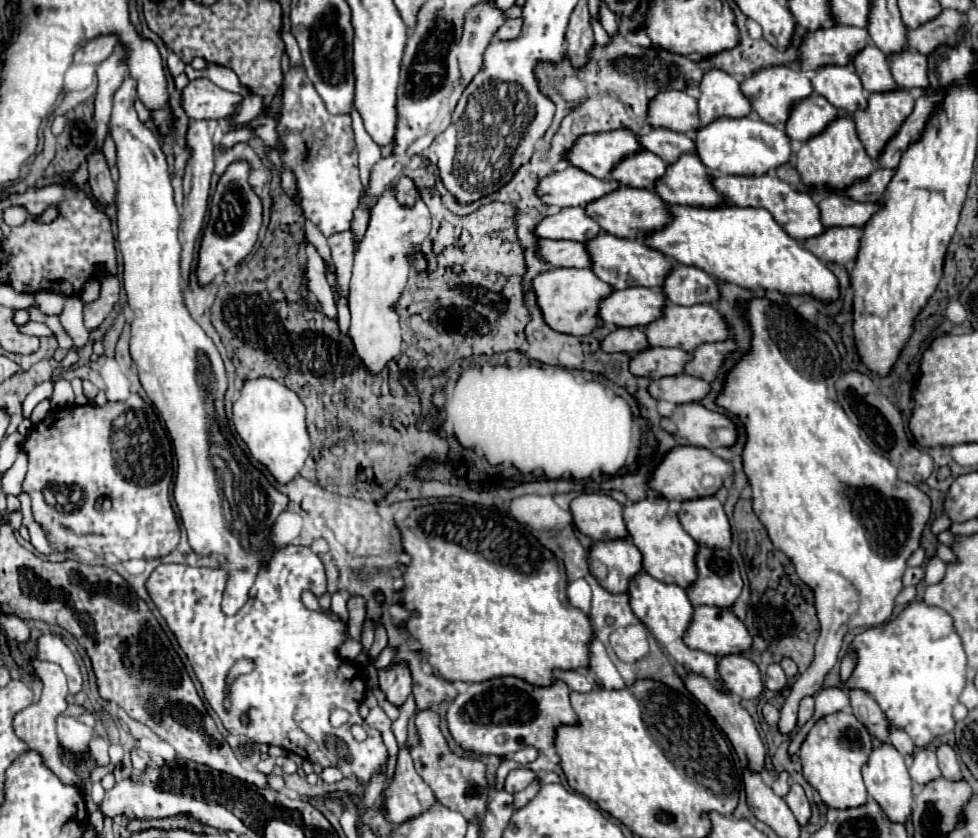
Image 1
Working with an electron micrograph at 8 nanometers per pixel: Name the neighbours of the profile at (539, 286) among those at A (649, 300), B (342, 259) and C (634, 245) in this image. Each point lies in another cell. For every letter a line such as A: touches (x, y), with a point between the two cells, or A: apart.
A: touches (598, 306)
B: apart
C: touches (599, 278)

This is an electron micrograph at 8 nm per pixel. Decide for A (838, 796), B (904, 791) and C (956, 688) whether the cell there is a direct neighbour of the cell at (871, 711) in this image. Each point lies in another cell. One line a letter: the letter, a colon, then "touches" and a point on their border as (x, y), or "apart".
A: touches (862, 723)
B: touches (881, 741)
C: touches (874, 699)

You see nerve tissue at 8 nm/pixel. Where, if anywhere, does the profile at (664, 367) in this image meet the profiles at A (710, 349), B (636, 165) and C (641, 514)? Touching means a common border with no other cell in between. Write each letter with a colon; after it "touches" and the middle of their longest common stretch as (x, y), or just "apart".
A: touches (687, 361)
B: apart
C: apart

